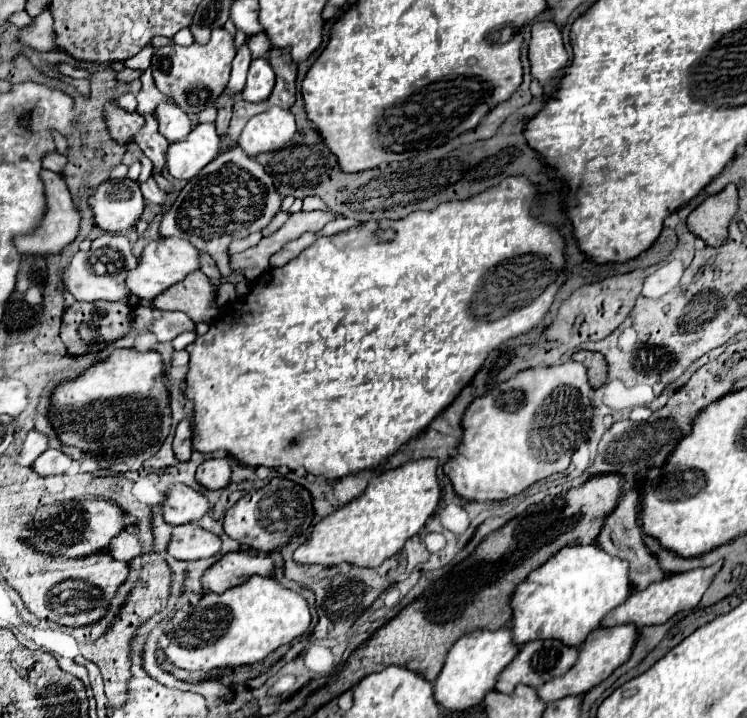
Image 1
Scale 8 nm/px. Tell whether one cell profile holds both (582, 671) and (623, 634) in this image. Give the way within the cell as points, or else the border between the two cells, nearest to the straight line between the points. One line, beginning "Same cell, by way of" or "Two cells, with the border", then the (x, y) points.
Same cell, by way of (588, 673), (597, 667)

